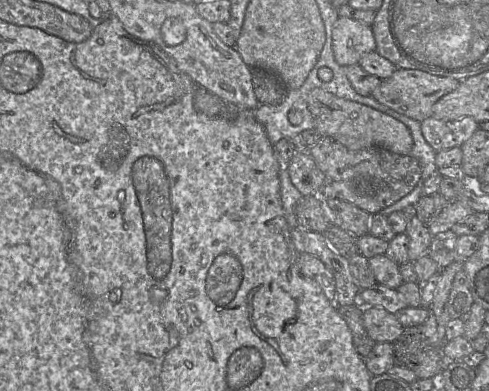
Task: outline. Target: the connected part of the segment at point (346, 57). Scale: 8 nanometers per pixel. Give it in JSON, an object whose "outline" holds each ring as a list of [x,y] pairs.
{"outline":[[[339,16],[332,28],[332,49],[339,65],[358,64],[364,55],[376,50],[372,26]]]}

